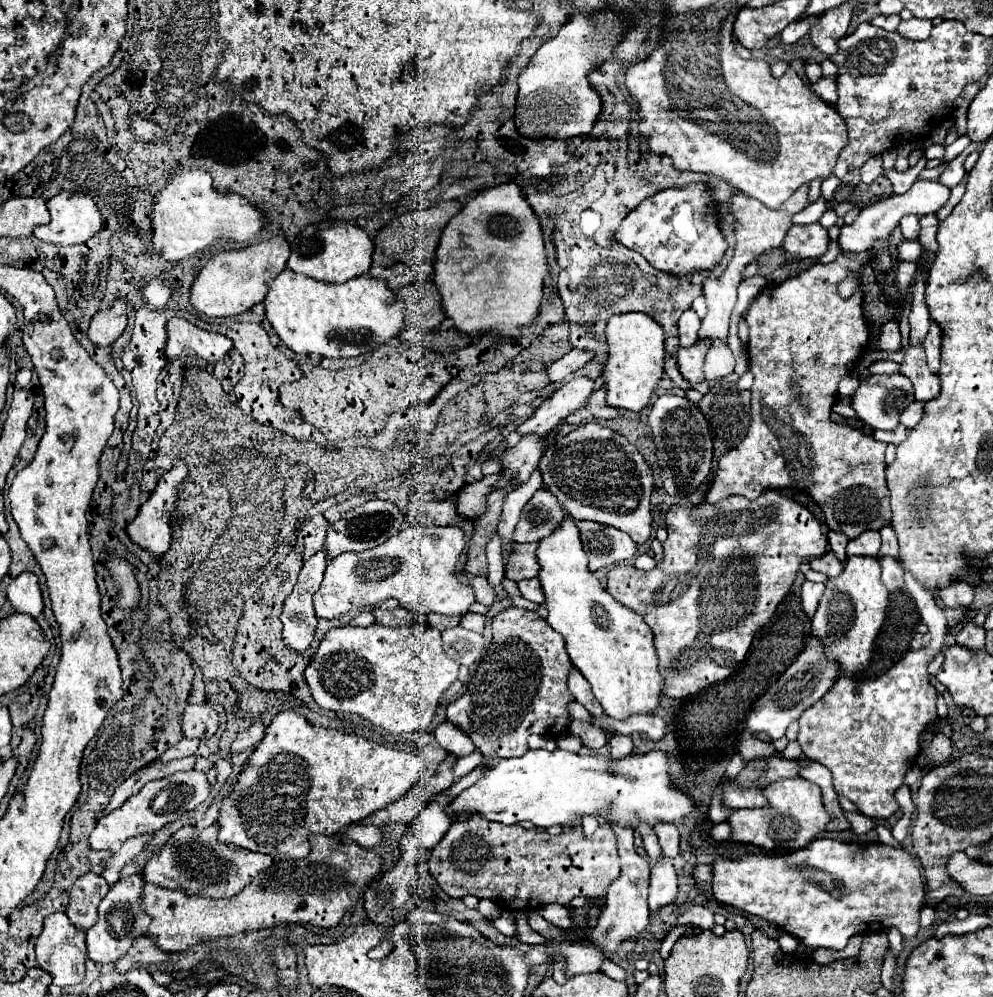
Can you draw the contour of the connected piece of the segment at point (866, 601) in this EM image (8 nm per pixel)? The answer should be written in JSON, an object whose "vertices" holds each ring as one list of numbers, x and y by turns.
{"vertices":[[850,556,844,564,844,570,836,578,828,578,826,592,822,594,818,602,818,610,812,618,812,638,818,640,824,646,824,656,834,662,844,674,856,676,872,662,874,652,874,640,886,620,886,608,888,608,888,590,880,580,880,562,872,556]]}

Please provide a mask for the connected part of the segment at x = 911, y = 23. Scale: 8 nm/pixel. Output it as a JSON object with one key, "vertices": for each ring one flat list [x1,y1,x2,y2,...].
{"vertices":[[920,18,904,20,898,26,898,34,902,34,904,38,910,38,910,40,926,40,930,36,930,30,932,30,932,22,920,20]]}

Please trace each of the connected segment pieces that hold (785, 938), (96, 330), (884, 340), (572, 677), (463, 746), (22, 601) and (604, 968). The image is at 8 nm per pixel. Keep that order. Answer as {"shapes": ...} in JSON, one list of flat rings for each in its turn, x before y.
{"shapes":[[[784,932,784,934,778,938,778,942,780,942,780,948,782,948,784,954,792,954,792,952,796,950,796,946,798,946,798,940,796,940,794,936,790,936,788,932]],[[116,302,104,312,98,312,88,328,88,338,96,346,112,346,112,342,126,328,126,308,124,302]],[[886,322,882,326,882,334,878,338,878,346,880,350,898,350,900,348,900,330,898,330,898,322]],[[572,668,570,674,568,674,568,688,570,688,572,696,574,696,590,714,594,714,594,716,602,716,602,714,604,714,602,706,596,702,594,694,592,694,592,690,590,690,590,686,588,686,588,680,586,680,576,668]],[[442,722,438,728,436,728,436,732,434,732,434,736,436,736,436,740,438,740,438,744,444,748,444,750,448,750,450,754,454,754,454,756,468,756,468,754,472,754,474,752,474,744,472,744,472,740,464,734,464,730,460,730,456,724,452,724,452,722]],[[22,572,12,580,8,586,8,600,16,608,16,612,30,614,34,618,40,616,44,604,42,604,42,592,38,586,38,578,32,572]],[[608,959,606,960,606,962,604,962,604,964,602,964,600,971,604,972,604,974,614,980,625,981,628,977,623,968]]]}

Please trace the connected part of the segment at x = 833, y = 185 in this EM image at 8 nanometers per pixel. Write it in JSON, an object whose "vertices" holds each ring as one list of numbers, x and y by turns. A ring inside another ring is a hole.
{"vertices":[[834,175,829,176,822,182,821,194,824,196,827,208,832,205,832,196,840,184,841,181]]}

